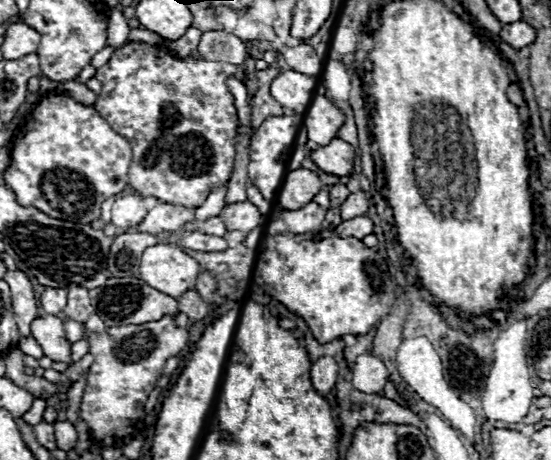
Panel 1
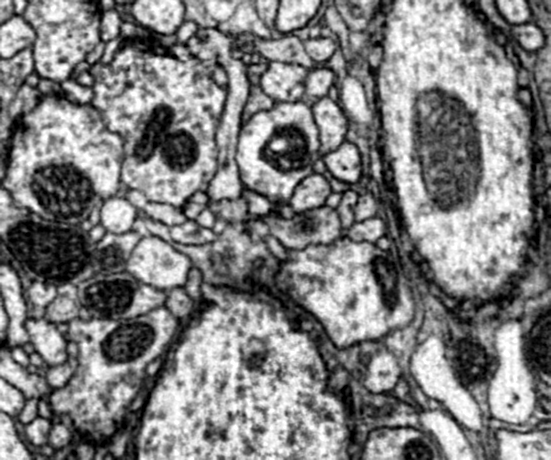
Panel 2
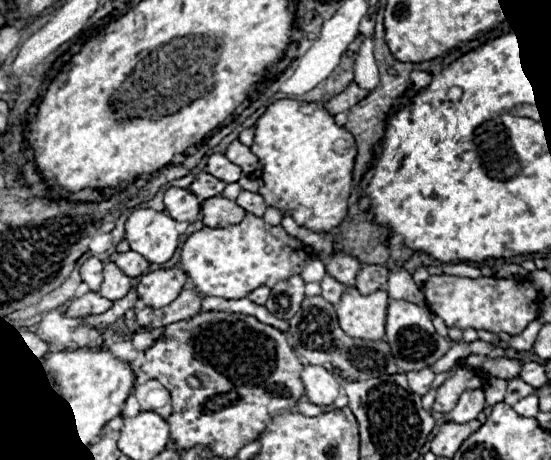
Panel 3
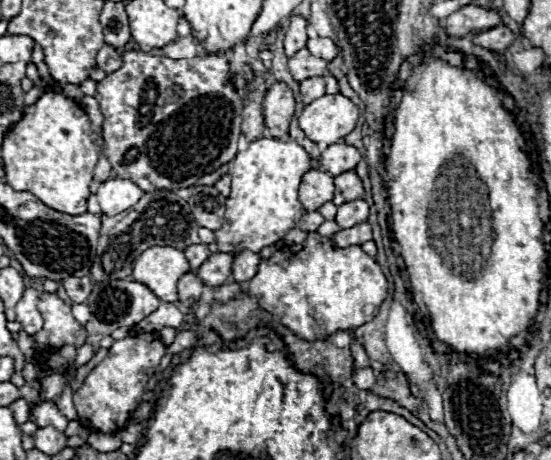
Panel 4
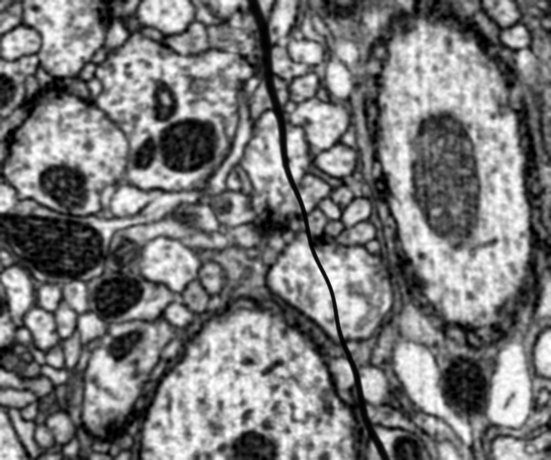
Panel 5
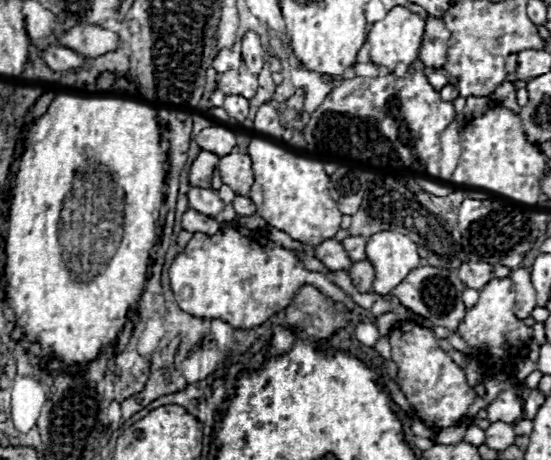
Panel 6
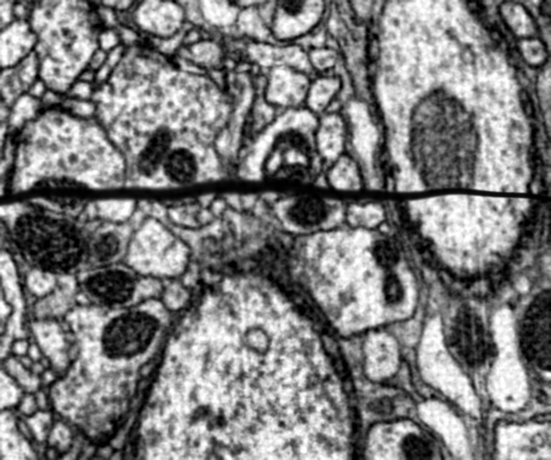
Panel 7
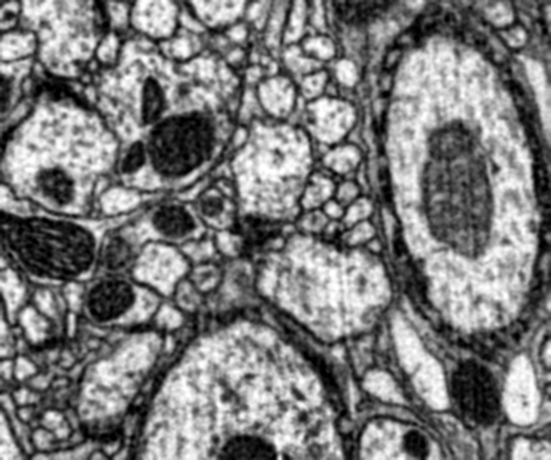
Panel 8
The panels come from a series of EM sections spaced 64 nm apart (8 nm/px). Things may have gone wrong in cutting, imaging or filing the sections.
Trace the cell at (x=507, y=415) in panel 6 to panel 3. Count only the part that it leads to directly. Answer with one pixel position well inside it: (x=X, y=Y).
(x=546, y=346)

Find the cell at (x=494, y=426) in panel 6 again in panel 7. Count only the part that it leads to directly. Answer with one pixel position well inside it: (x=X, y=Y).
(x=39, y=426)

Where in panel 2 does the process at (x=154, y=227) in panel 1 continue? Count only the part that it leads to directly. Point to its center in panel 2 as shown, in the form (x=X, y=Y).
(x=165, y=213)

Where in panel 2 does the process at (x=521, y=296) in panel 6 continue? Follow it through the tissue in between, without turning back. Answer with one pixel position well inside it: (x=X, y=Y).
(x=48, y=343)

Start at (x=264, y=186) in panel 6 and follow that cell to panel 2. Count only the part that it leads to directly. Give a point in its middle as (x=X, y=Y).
(x=275, y=176)

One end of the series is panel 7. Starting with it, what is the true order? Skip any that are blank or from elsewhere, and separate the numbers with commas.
7, 2, 1, 5, 8, 3, 4, 6

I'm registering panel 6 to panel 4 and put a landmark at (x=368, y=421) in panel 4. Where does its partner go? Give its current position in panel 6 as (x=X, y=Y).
(x=183, y=415)

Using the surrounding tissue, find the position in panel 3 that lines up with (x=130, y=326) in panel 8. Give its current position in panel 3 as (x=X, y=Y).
(x=428, y=315)

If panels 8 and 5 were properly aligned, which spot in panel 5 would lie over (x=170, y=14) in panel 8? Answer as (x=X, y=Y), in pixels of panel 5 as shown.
(x=181, y=11)

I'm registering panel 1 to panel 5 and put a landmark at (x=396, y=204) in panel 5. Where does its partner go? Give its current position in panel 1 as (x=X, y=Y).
(x=395, y=199)

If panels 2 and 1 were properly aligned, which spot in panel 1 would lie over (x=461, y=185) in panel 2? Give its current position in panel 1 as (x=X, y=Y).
(x=454, y=183)

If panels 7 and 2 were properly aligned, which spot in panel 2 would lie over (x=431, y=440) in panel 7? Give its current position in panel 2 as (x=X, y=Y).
(x=431, y=447)

